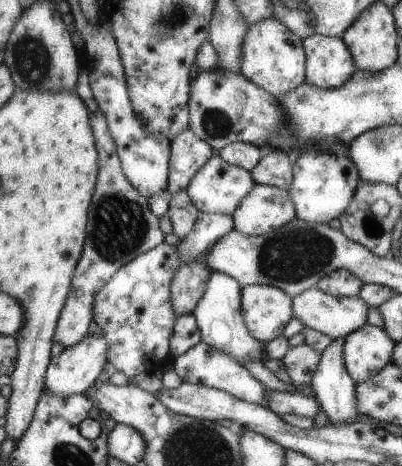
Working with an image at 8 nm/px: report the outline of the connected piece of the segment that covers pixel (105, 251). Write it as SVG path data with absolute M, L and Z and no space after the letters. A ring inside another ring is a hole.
M99 111L96 114L90 113L89 116L94 146L98 152L98 176L92 190L92 202L88 208L86 238L74 266L70 288L52 336L52 341L64 349L77 344L88 334L96 292L108 283L112 274L132 258L161 244L165 236L160 231L158 218L150 213L147 198L140 196L124 177L104 116Z

